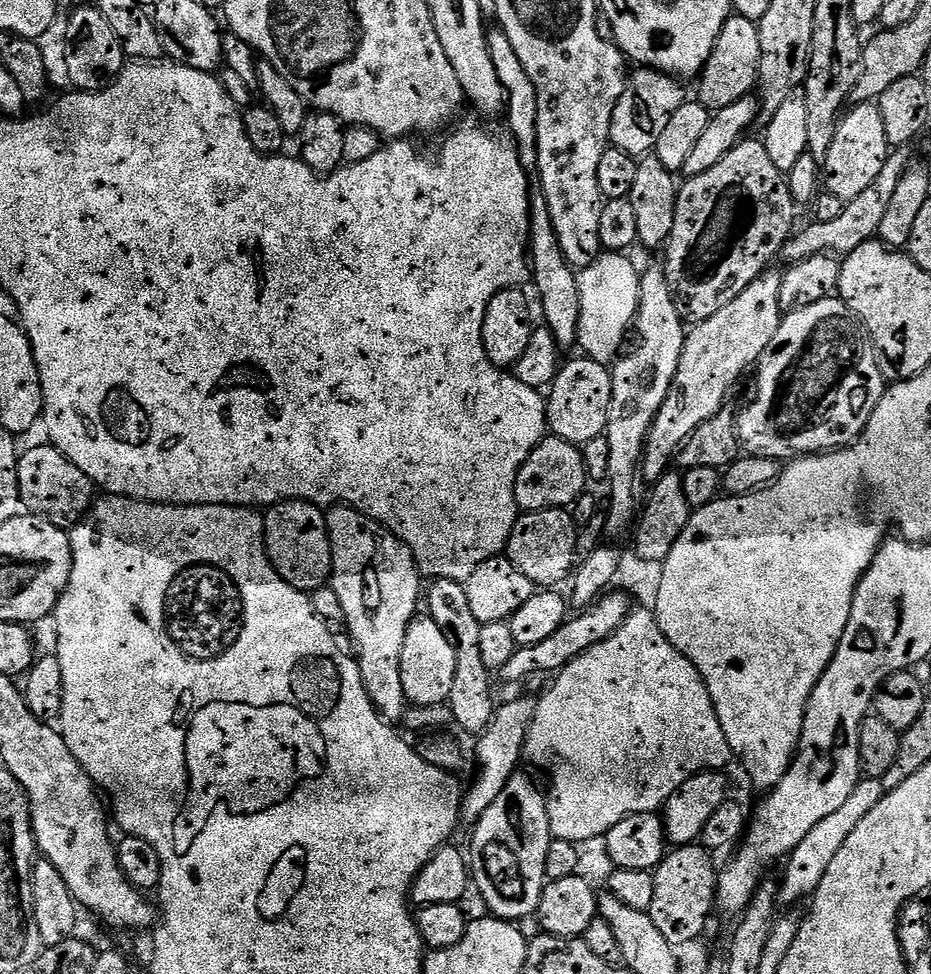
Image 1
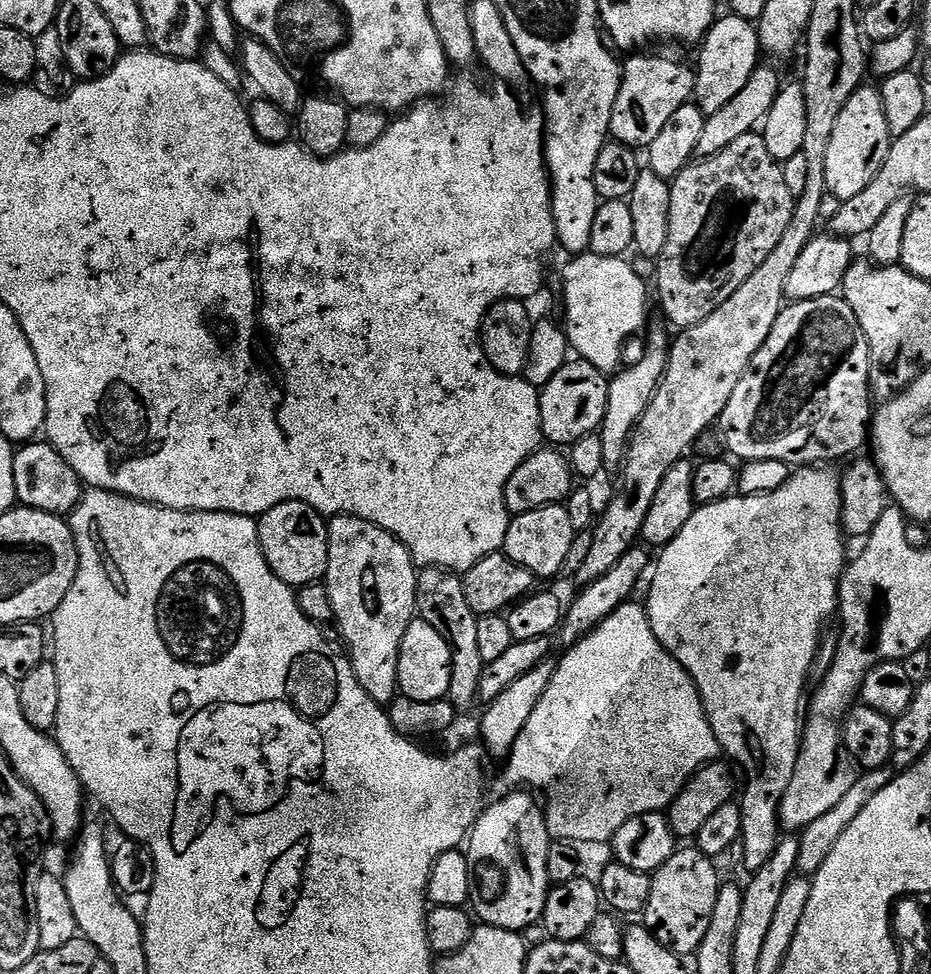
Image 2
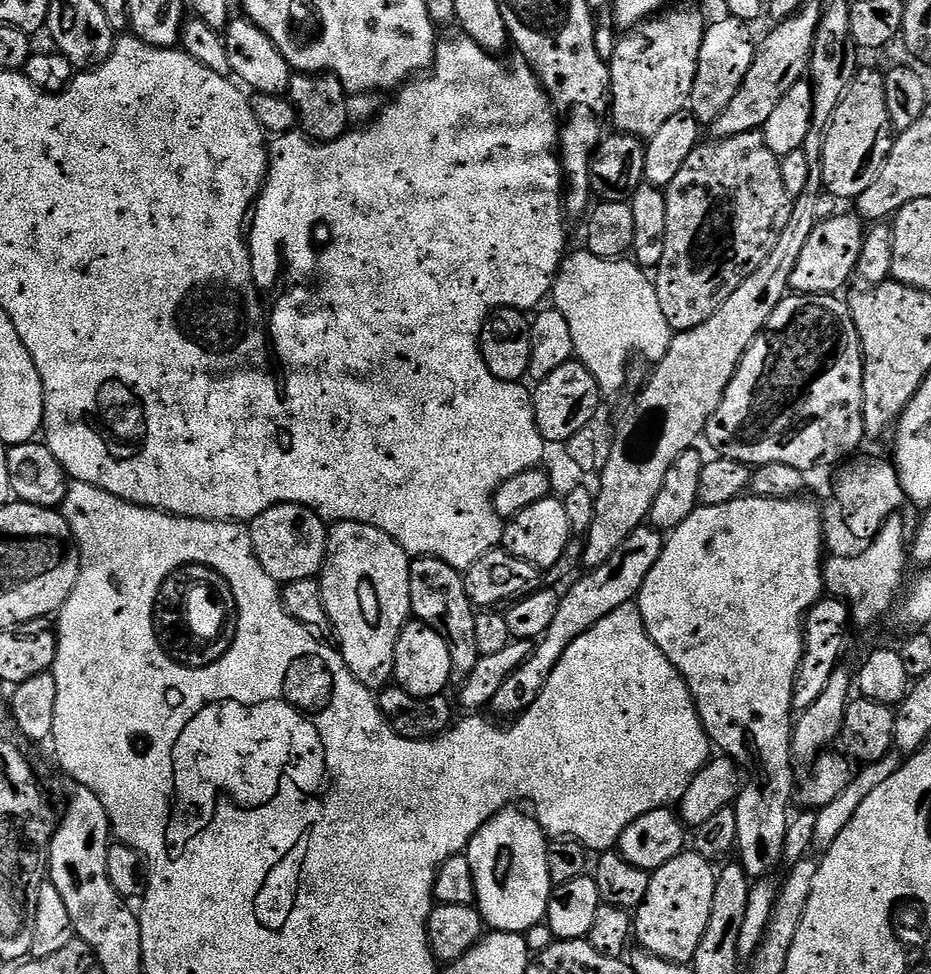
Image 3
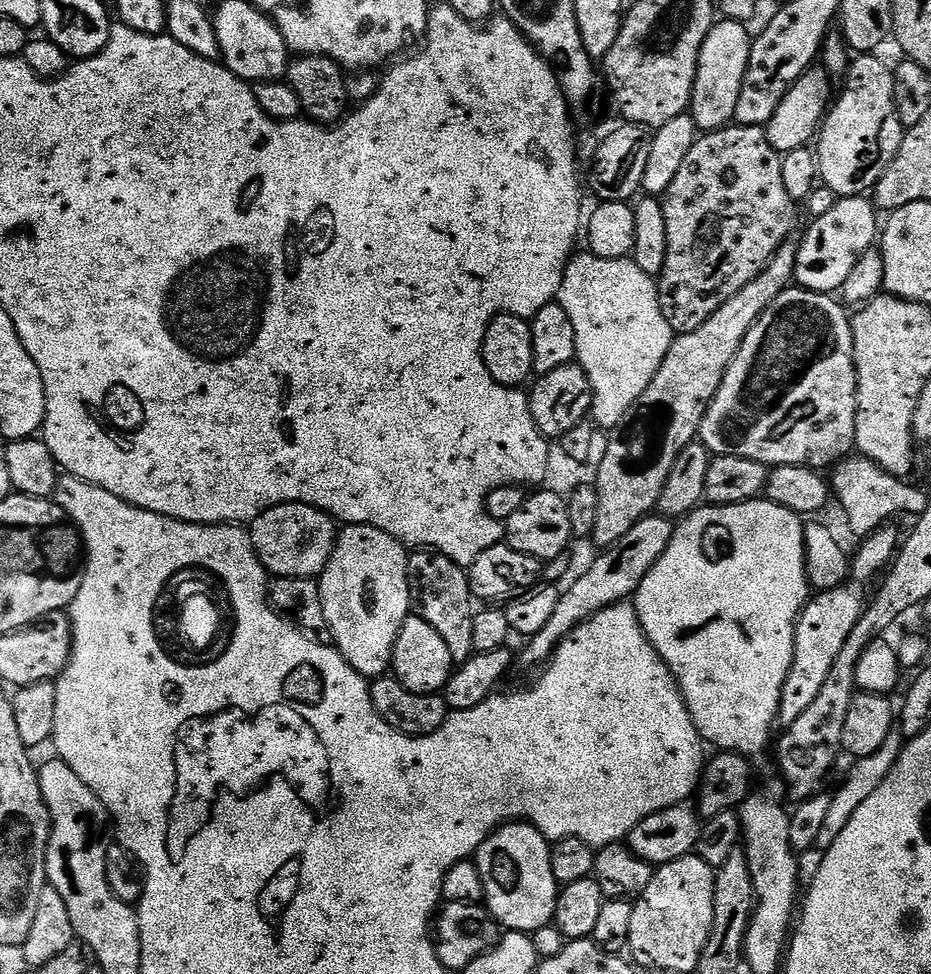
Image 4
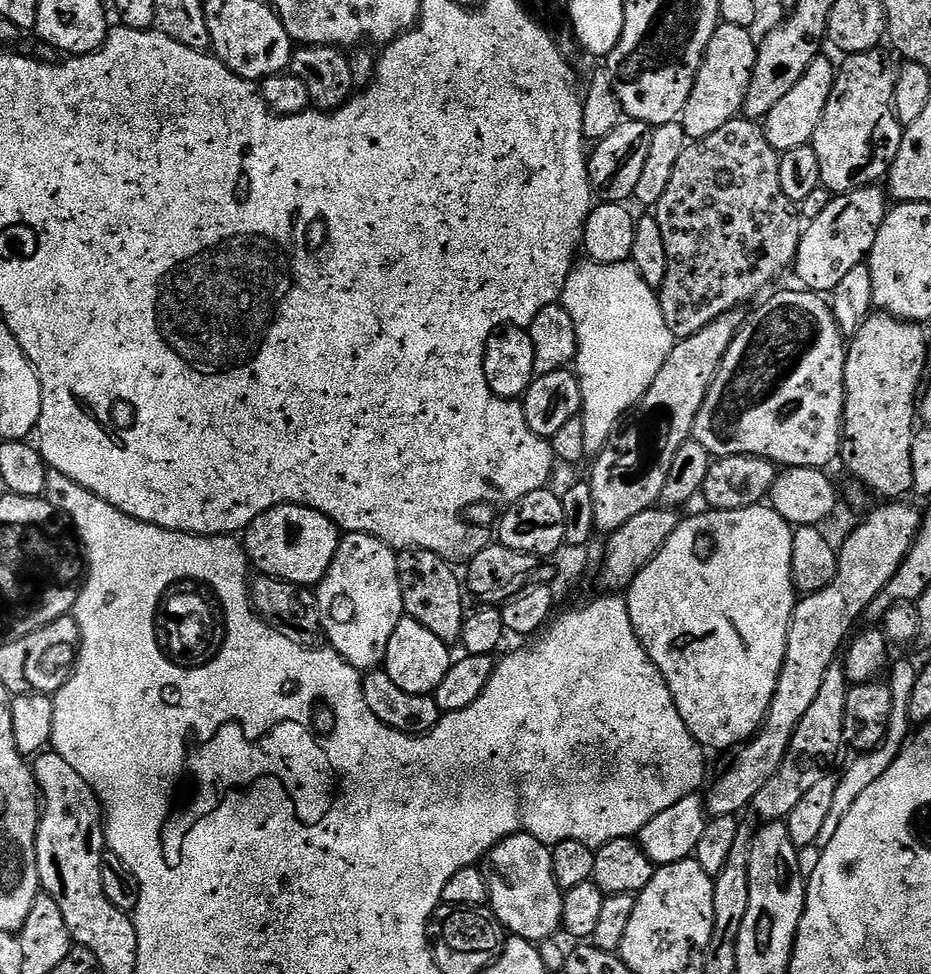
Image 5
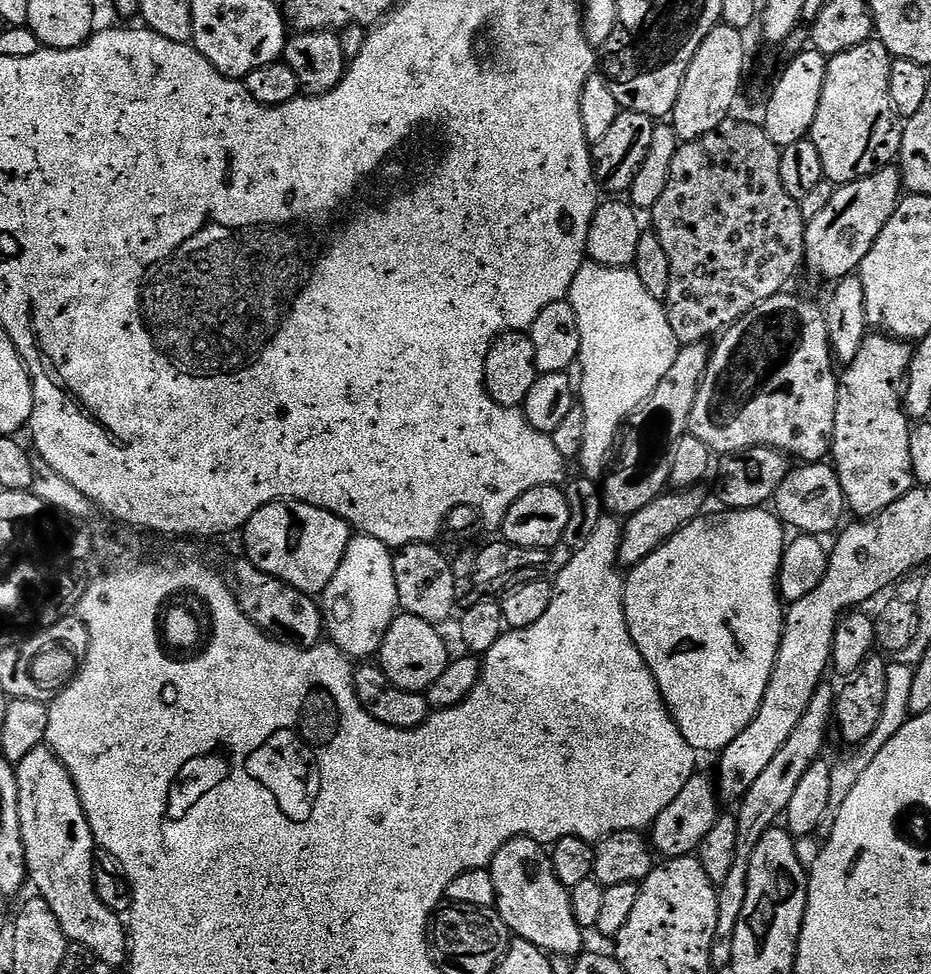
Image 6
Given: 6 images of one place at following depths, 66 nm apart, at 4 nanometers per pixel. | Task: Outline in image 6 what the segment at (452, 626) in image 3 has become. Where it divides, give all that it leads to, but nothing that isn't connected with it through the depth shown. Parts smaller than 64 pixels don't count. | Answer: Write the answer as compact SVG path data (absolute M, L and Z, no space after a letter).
M435 543L426 544L408 544L405 548L395 549L392 561L394 562L394 582L398 586L398 602L400 608L407 615L422 618L428 624L437 626L443 625L443 620L448 620L457 611L456 608L456 587L458 581L454 570L452 569L452 560L444 557L442 553L436 549Z

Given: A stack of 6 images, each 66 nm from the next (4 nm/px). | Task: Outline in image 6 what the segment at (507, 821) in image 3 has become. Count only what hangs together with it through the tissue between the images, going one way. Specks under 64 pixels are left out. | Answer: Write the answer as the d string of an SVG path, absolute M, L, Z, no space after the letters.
M529 836L514 838L494 854L490 871L496 891L495 909L506 922L509 932L549 954L576 958L585 951L585 933L574 918L569 889L558 882L545 845Z

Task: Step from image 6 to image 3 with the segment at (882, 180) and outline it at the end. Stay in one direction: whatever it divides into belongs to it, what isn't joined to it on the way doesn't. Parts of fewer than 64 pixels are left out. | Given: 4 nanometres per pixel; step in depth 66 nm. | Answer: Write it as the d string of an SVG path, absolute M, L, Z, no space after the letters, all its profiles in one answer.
M837 214L829 220L819 221L810 238L806 238L806 247L802 249L802 254L798 254L798 262L794 262L789 289L801 296L831 296L839 293L839 288L848 279L853 279L865 231L865 225L855 214Z

